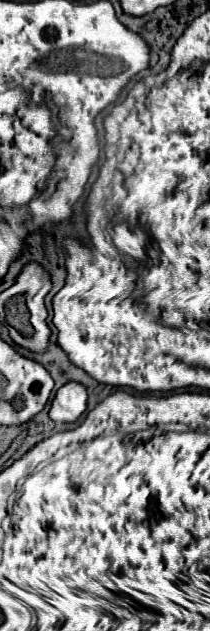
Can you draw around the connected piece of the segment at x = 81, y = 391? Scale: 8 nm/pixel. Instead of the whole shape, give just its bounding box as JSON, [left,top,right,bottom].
[49,382,87,422]

